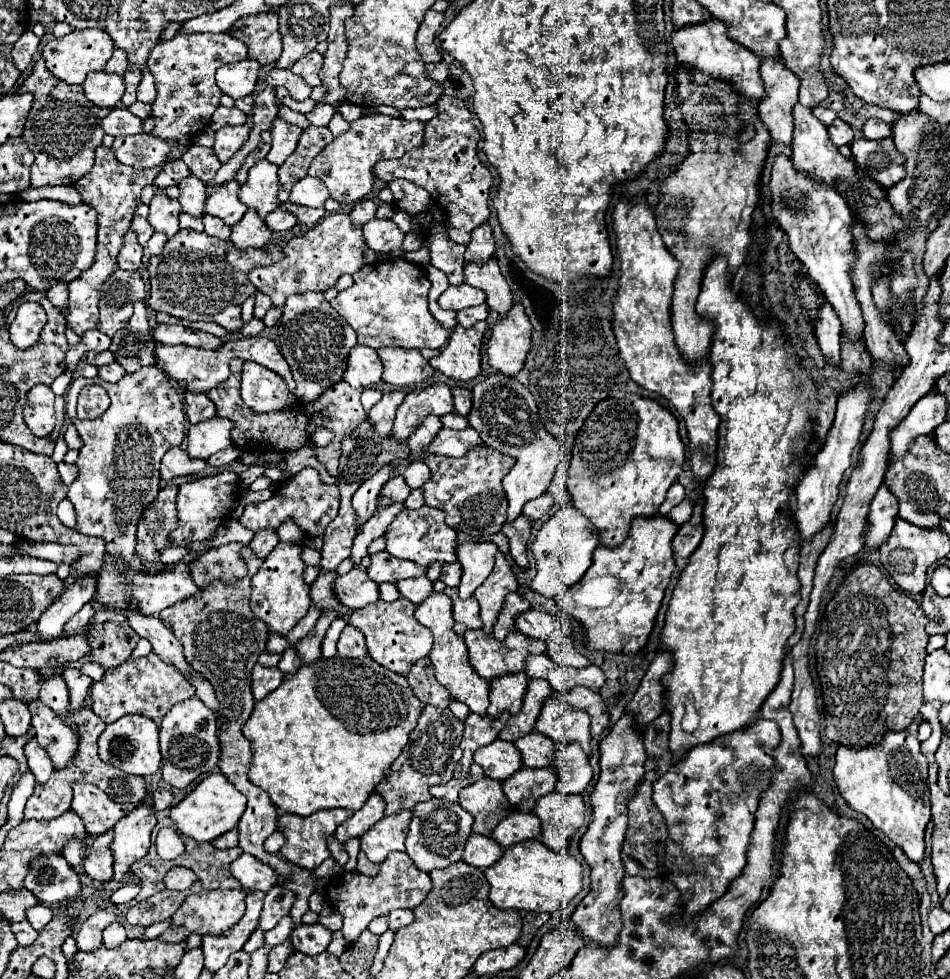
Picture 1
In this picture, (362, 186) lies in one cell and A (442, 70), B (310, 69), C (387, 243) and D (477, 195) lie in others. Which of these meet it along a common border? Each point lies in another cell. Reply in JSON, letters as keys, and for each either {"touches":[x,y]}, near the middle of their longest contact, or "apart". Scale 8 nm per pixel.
{"A":"apart","B":"apart","C":"apart","D":{"touches":[402,155]}}

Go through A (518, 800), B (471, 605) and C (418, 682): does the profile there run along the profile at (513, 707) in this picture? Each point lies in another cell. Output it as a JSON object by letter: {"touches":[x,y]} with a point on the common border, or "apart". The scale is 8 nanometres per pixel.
{"A":"apart","B":"apart","C":"apart"}

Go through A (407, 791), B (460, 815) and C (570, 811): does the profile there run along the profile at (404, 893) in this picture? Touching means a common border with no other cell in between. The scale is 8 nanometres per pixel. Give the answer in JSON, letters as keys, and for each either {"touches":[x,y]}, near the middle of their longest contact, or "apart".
{"A":"apart","B":{"touches":[414,863]},"C":"apart"}

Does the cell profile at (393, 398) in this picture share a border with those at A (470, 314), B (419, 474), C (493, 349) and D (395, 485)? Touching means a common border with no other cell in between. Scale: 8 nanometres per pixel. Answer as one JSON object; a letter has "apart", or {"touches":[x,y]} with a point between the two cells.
{"A":"apart","B":"apart","C":"apart","D":"apart"}

